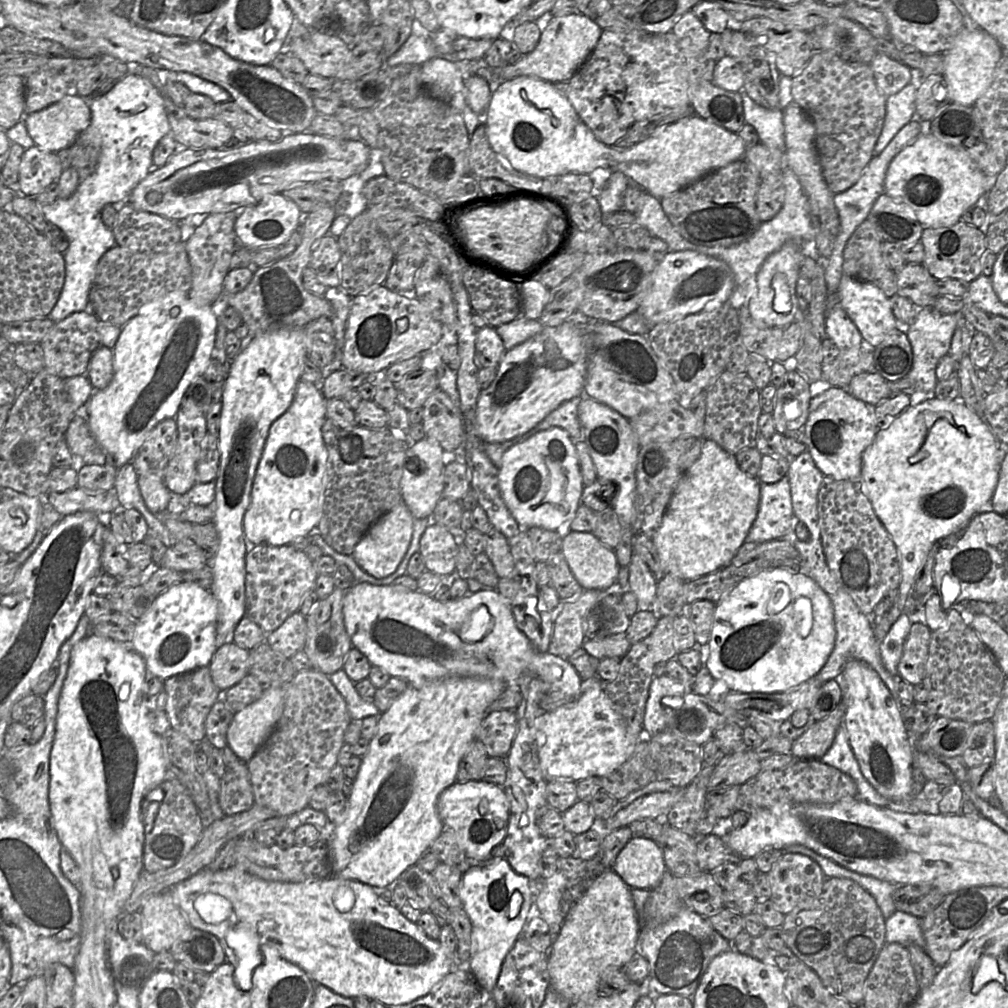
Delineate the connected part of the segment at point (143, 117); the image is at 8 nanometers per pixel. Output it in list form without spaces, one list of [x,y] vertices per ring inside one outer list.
[[[133,73],[117,80],[106,94],[85,98],[91,111],[91,126],[101,134],[101,153],[94,172],[82,179],[77,190],[68,198],[58,198],[54,203],[42,205],[46,220],[60,228],[68,237],[69,247],[63,253],[65,260],[65,281],[59,299],[49,314],[53,322],[63,320],[69,315],[89,309],[89,294],[95,277],[96,266],[105,252],[116,245],[112,229],[105,226],[101,211],[107,204],[120,205],[128,202],[133,189],[147,177],[153,169],[152,155],[160,139],[171,133],[167,117],[164,95],[148,80]]]

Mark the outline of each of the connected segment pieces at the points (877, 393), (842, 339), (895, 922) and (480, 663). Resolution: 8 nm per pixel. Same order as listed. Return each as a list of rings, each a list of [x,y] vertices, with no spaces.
[[[878,373],[858,374],[851,379],[846,389],[852,396],[872,407],[891,396],[889,382]]]
[[[841,306],[835,307],[826,317],[827,337],[842,350],[860,348],[863,338]]]
[[[896,910],[885,920],[885,942],[898,943],[906,948],[916,945],[924,950],[925,939],[921,929],[921,919]]]
[[[355,582],[345,591],[343,597],[343,620],[346,631],[350,637],[352,646],[361,651],[372,664],[386,671],[391,677],[402,678],[407,681],[409,686],[420,689],[434,680],[449,676],[476,677],[486,679],[499,679],[506,684],[506,688],[519,690],[518,678],[525,672],[530,672],[540,678],[546,685],[548,691],[560,691],[566,695],[578,697],[581,693],[583,680],[577,673],[568,659],[556,656],[549,652],[540,652],[527,636],[522,633],[515,622],[510,601],[506,600],[497,590],[480,590],[476,593],[469,593],[460,599],[449,599],[447,601],[437,601],[430,595],[424,594],[419,590],[411,591],[410,589],[389,585],[374,585],[368,582]]]

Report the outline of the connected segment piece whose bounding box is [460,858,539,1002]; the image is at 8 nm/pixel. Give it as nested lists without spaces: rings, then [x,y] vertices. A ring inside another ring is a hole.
[[[505,858],[487,866],[471,867],[462,874],[460,880],[460,899],[462,901],[462,908],[466,912],[472,925],[471,951],[466,967],[472,973],[481,988],[481,996],[484,1002],[487,1001],[487,999],[490,999],[491,992],[496,985],[502,963],[507,953],[524,931],[524,927],[528,922],[528,913],[534,903],[538,887],[539,882],[530,881],[525,876],[516,873]],[[516,890],[521,893],[523,903],[518,915],[515,918],[510,919],[508,917],[509,902],[513,892]]]

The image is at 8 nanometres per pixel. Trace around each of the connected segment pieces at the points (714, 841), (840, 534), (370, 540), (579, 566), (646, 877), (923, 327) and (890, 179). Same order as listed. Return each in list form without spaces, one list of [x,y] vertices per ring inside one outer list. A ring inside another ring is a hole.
[[[709,834],[697,839],[697,860],[702,871],[712,872],[724,863],[739,863],[741,858],[722,839],[722,836]]]
[[[824,476],[818,492],[818,525],[831,572],[862,613],[874,614],[875,606],[888,592],[898,589],[902,574],[895,544],[863,493],[860,478],[836,480]]]
[[[400,502],[390,511],[378,518],[356,544],[352,556],[356,563],[375,578],[385,578],[391,575],[410,545],[413,533],[414,517],[408,507]]]
[[[568,532],[562,552],[583,589],[607,589],[617,582],[621,566],[615,550],[601,543],[592,532]]]
[[[642,837],[631,838],[612,867],[630,888],[638,889],[656,888],[666,870],[661,847]]]
[[[920,308],[915,321],[905,328],[906,335],[912,347],[913,364],[906,377],[913,381],[916,392],[922,397],[933,397],[936,378],[936,366],[939,360],[949,354],[952,337],[960,321],[961,314],[942,314],[931,308]]]
[[[929,132],[918,136],[893,158],[886,172],[884,192],[907,205],[924,229],[941,228],[956,224],[967,209],[984,201],[995,178],[982,173],[967,153],[945,144]]]

